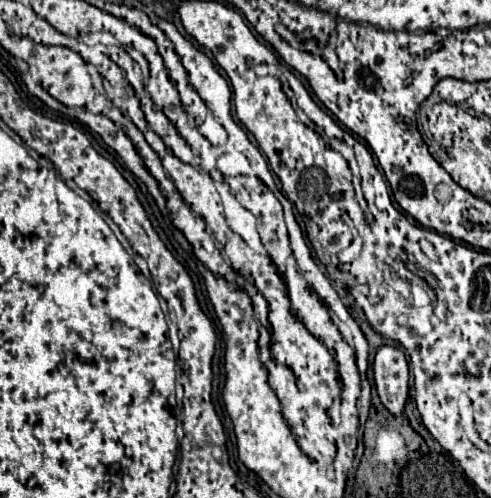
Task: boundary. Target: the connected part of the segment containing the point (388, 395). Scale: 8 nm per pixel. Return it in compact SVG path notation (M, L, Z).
M381 346L373 360L373 378L381 404L399 416L409 396L409 366L405 354L395 346Z

